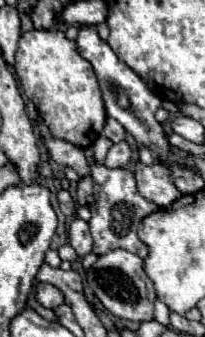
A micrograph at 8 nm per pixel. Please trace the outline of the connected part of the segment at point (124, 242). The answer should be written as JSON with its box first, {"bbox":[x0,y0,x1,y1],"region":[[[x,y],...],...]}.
{"bbox":[90,160,158,258],"region":[[[96,160],[90,164],[90,176],[94,180],[94,184],[100,184],[100,194],[98,200],[94,200],[90,204],[90,230],[92,230],[92,238],[94,238],[94,254],[102,256],[110,250],[116,248],[124,248],[128,252],[138,254],[140,258],[146,258],[146,244],[140,242],[140,238],[136,236],[136,228],[142,222],[144,216],[148,216],[150,212],[156,212],[158,206],[150,204],[150,200],[146,200],[138,188],[136,188],[136,180],[134,174],[126,168],[106,168],[104,164],[96,164]]]}

